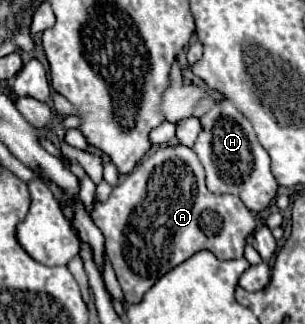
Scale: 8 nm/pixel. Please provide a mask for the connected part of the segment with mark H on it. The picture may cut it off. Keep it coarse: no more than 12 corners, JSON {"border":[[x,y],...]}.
{"border":[[223,99],[193,151],[209,191],[253,213],[279,185],[243,113]]}

